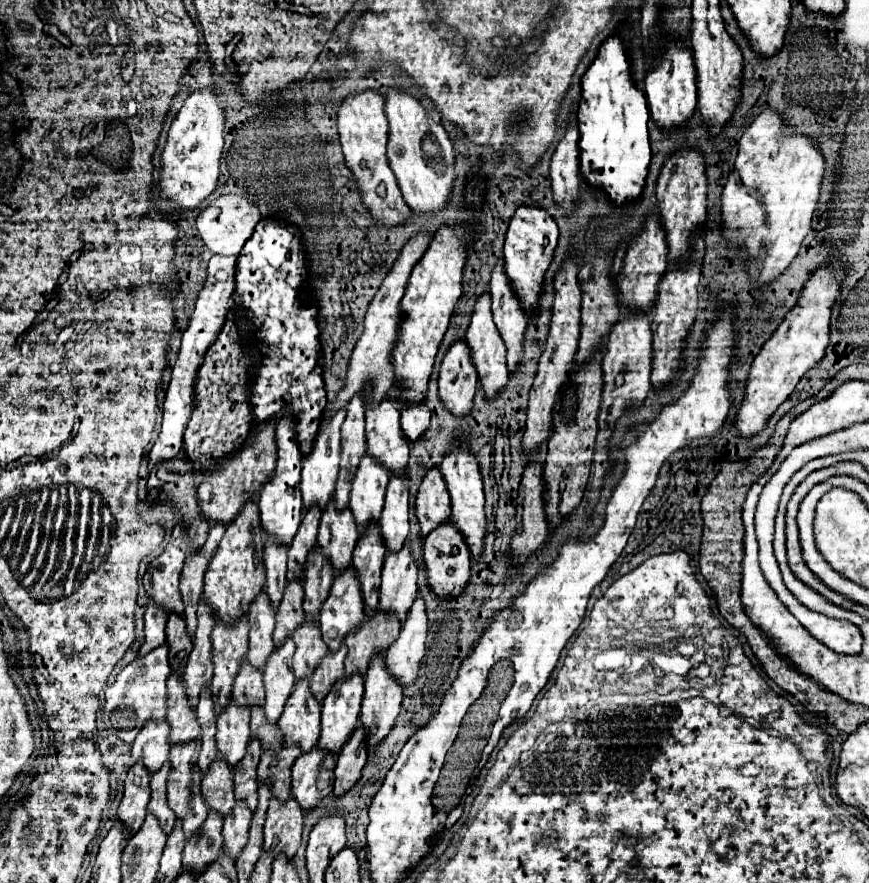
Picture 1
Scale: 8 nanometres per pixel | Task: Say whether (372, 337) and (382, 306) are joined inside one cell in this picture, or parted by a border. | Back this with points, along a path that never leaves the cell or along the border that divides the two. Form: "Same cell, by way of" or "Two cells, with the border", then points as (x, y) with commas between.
Same cell, by way of (371, 336)

